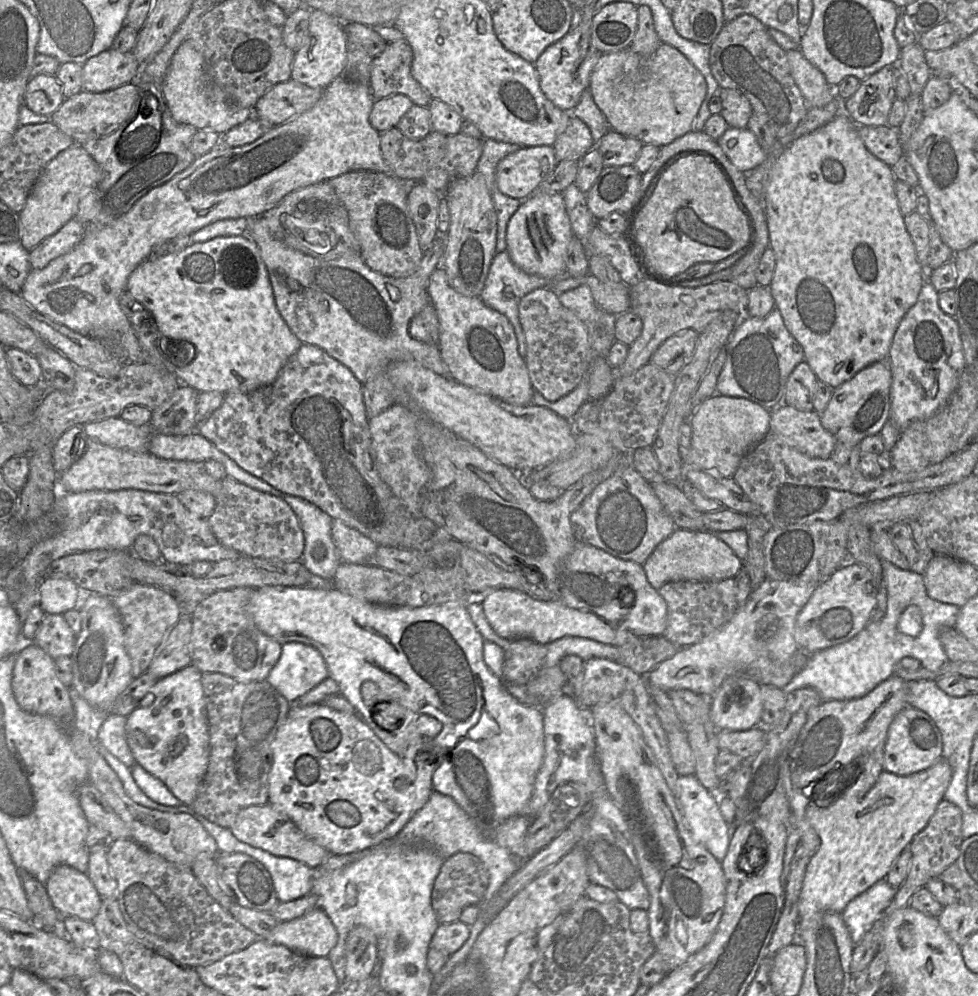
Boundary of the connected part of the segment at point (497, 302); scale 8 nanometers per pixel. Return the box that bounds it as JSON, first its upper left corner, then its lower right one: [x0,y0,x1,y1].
[479,250,548,359]

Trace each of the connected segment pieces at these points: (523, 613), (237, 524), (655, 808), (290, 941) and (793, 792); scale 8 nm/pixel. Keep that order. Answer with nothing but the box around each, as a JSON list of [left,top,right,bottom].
[[481,543,667,647],[207,476,304,561],[590,701,726,974],[261,908,338,957],[780,674,907,857]]

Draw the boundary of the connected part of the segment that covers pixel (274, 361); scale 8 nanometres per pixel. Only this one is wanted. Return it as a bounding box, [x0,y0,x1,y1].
[126,235,302,395]

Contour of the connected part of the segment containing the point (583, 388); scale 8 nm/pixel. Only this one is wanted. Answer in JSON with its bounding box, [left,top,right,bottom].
[531,372,589,420]

